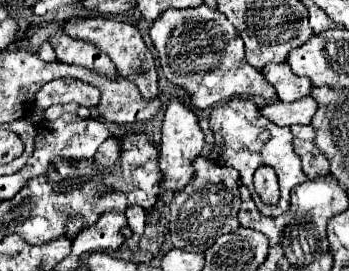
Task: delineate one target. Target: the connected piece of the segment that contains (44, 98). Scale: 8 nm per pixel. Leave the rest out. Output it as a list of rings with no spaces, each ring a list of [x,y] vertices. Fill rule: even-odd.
[[[53,80],[47,82],[37,94],[35,94],[35,106],[39,106],[41,110],[47,110],[49,106],[55,104],[69,104],[75,102],[79,106],[97,106],[99,102],[99,90],[83,84],[79,80]]]

